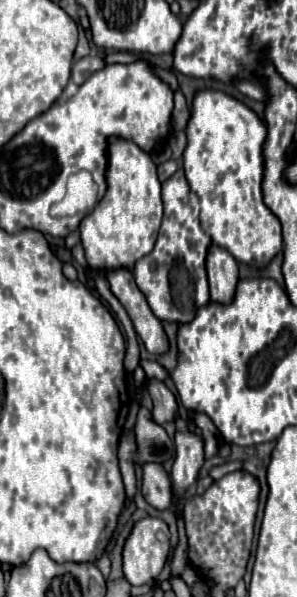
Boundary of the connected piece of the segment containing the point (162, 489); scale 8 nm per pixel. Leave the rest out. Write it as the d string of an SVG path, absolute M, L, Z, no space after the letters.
M161 464L143 466L143 488L145 500L157 510L167 510L173 504L173 484Z

